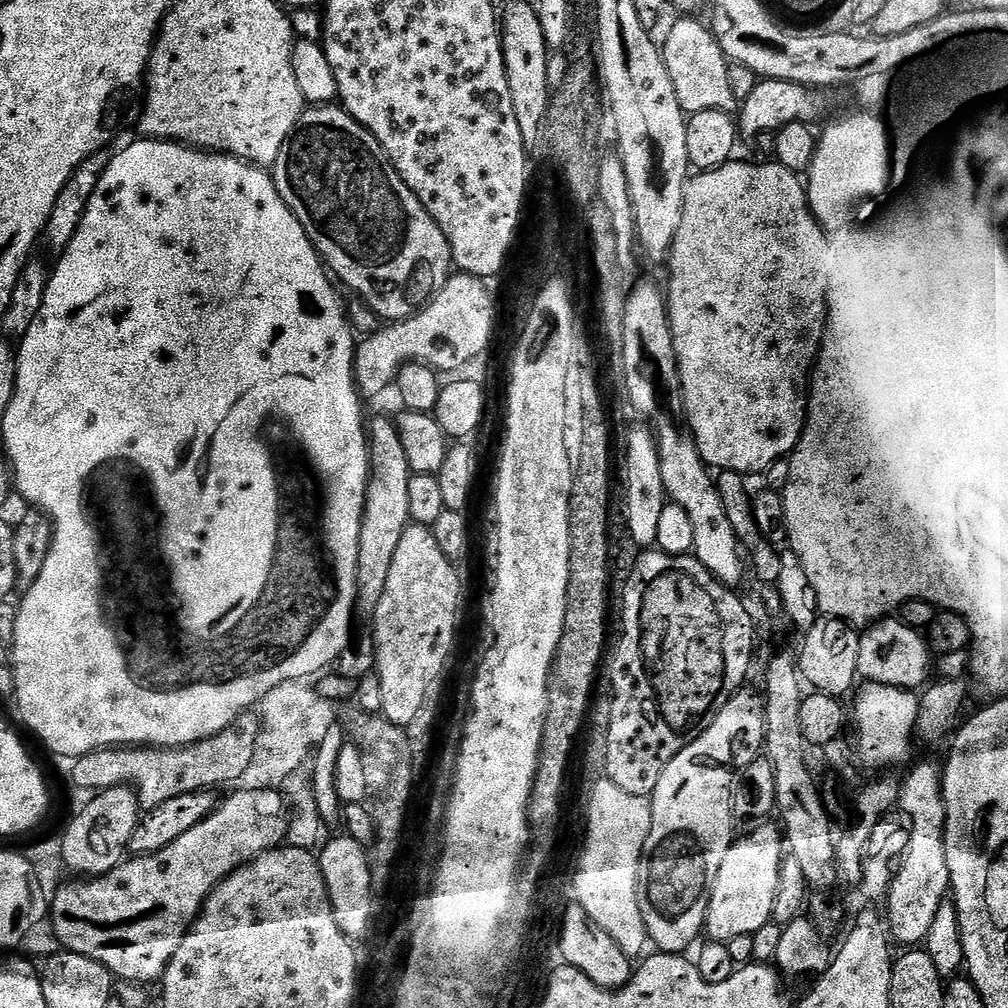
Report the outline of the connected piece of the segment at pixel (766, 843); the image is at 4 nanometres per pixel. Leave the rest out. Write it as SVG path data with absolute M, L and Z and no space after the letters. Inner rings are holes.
M757 827L753 836L737 839L730 850L726 850L722 866L718 866L718 874L713 878L708 894L706 921L707 935L712 935L709 937L713 941L733 942L739 936L750 938L771 921L782 867L782 836L775 827L768 827Z

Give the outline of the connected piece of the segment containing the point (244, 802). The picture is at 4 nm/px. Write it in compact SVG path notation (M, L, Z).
M240 788L239 790L236 790L236 793L234 793L233 796L228 796L225 798L225 800L221 799L219 803L217 803L216 807L213 808L211 814L209 814L209 816L205 818L205 820L203 820L202 822L198 822L198 826L194 826L194 830L186 830L186 834L182 834L182 838L174 838L174 842L170 842L170 846L166 846L165 848L163 848L162 850L158 850L157 852L149 852L147 854L137 855L135 858L125 859L124 863L119 864L118 867L116 867L114 870L110 870L104 876L88 878L85 879L83 882L76 882L80 884L66 885L65 883L63 886L60 886L58 889L56 889L54 895L51 897L50 900L50 924L52 920L52 932L54 935L57 936L58 939L60 939L59 947L69 952L73 952L74 954L82 954L86 958L90 958L94 962L98 962L101 966L103 966L103 968L106 969L106 971L108 971L108 973L115 977L117 981L132 981L135 984L141 984L143 986L150 985L149 983L151 982L151 980L153 980L153 982L159 981L161 977L163 977L166 966L170 962L170 958L174 954L174 950L176 949L178 943L178 933L181 931L180 924L184 924L183 926L191 925L192 921L200 915L200 910L204 907L204 900L207 898L207 896L209 896L215 890L215 888L218 887L218 885L222 883L222 881L224 881L230 875L230 873L232 873L233 870L235 870L236 868L240 868L241 866L243 866L243 864L250 863L250 861L252 860L257 860L257 858L259 858L259 856L261 856L264 852L272 851L272 849L277 847L277 845L279 845L281 843L281 840L285 837L286 818L284 820L284 806L278 794L279 793L277 791L274 791L271 788L267 788L266 790L246 790L245 788Z

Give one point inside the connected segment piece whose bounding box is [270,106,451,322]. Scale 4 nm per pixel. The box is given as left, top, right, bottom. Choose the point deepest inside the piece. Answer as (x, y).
(332, 183)

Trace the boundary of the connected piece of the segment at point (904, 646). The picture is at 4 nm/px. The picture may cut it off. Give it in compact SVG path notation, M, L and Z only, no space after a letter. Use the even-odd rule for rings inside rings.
M883 622L869 627L859 633L856 646L856 675L868 684L877 684L880 690L904 690L900 688L925 687L924 679L928 676L929 649L922 639L921 633L907 626L903 631L895 631Z

